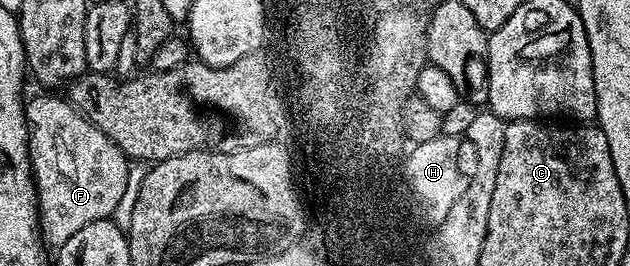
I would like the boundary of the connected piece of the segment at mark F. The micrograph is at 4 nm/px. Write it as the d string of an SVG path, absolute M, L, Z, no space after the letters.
M58 95L34 97L25 102L26 126L30 132L30 172L38 189L38 223L40 236L47 246L61 247L76 235L76 231L86 229L88 223L96 223L113 218L116 207L126 190L130 178L131 162L122 153L117 143L98 129L70 102Z

